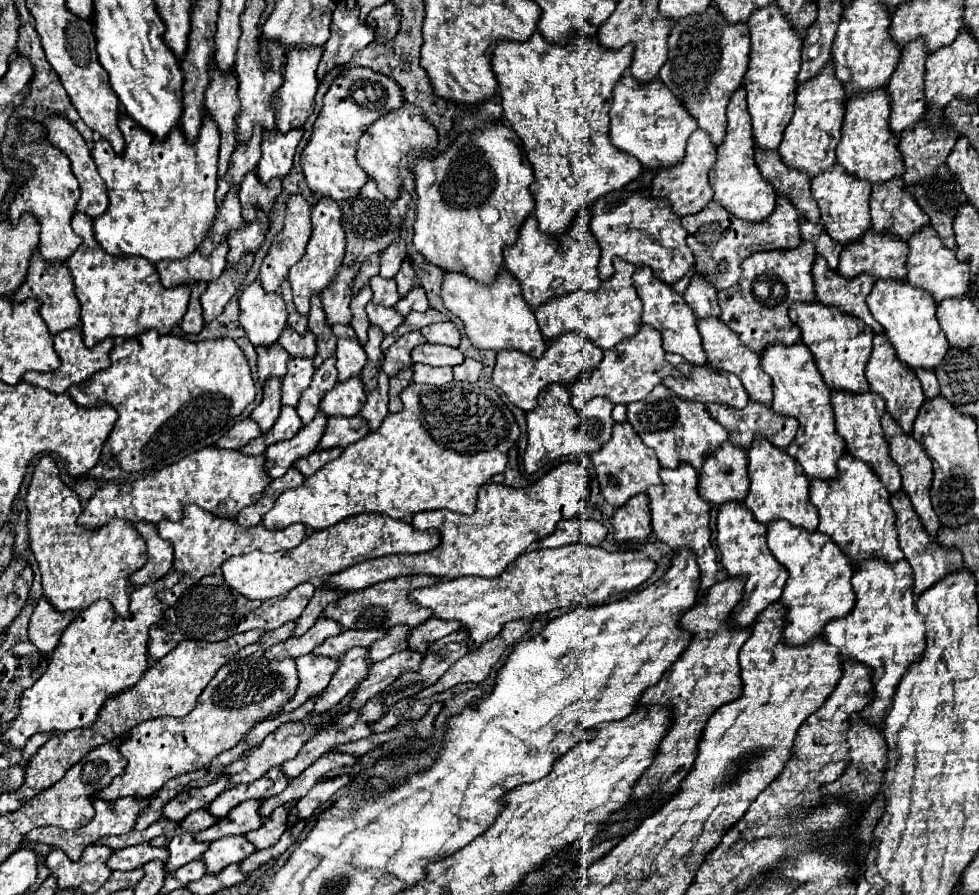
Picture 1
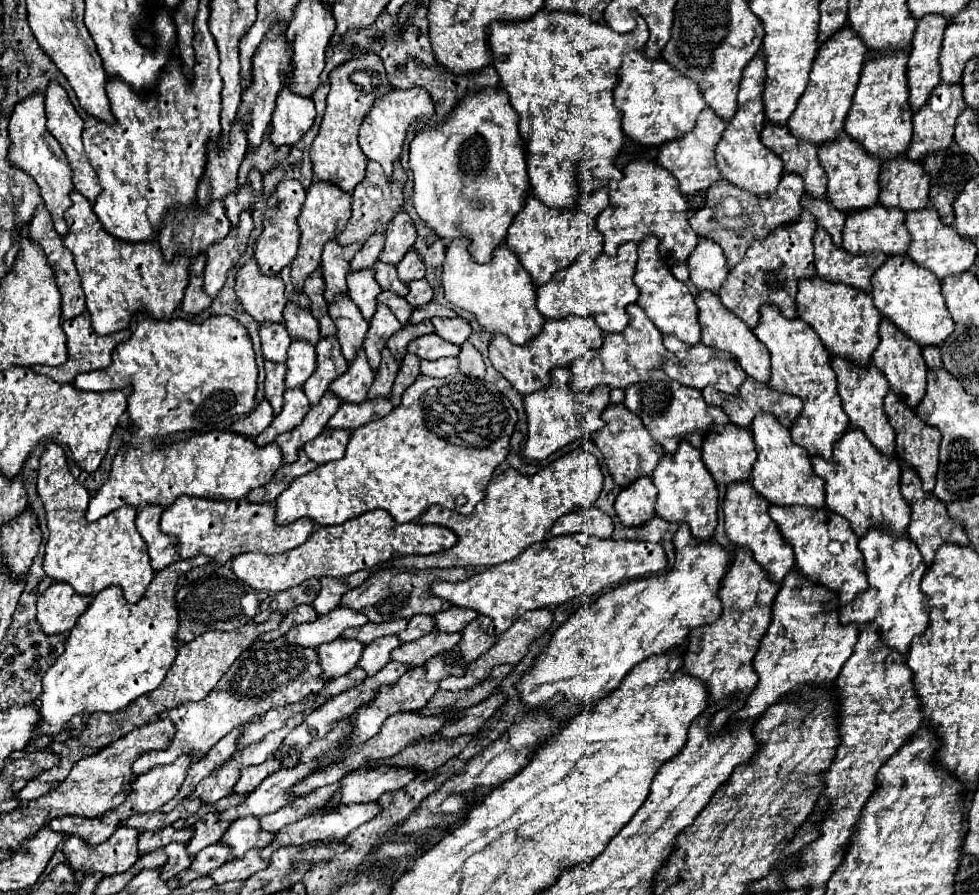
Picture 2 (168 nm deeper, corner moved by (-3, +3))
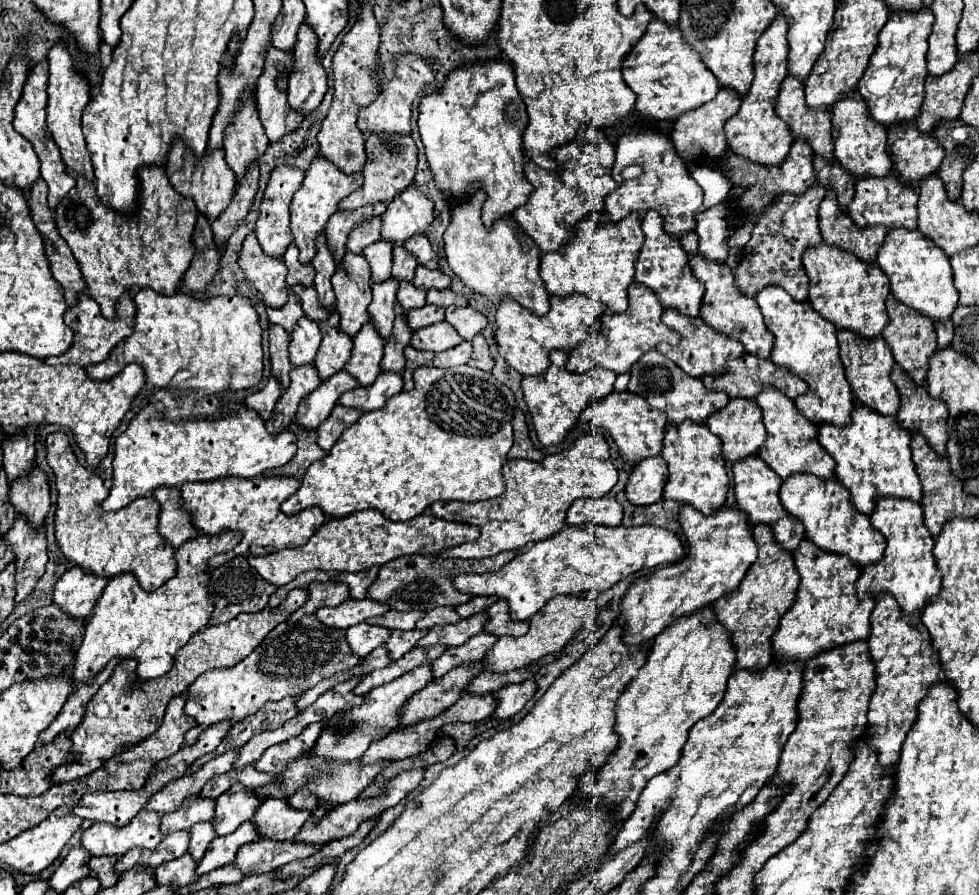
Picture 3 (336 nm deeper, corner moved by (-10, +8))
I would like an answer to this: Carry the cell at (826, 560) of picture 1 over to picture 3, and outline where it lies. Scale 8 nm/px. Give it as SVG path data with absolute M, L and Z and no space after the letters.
M792 474L780 486L780 502L788 514L804 524L806 540L820 550L848 556L858 568L880 562L886 540L870 526L870 516L858 514L858 510L850 506L850 494L846 494L846 488L840 486L838 480L832 478L830 482L818 482L818 478L810 478L810 474Z

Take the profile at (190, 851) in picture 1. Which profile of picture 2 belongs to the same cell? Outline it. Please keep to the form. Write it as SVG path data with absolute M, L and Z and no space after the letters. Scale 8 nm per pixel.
M211 811L211 813L207 813L205 817L201 817L201 819L193 825L193 827L195 827L193 839L187 843L189 855L195 855L195 853L199 853L201 849L217 843L217 841L223 837L223 833L227 831L229 825L231 825L231 821L221 821L217 811Z

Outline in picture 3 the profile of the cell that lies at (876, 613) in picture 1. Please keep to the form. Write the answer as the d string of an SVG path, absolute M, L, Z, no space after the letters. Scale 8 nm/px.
M886 498L886 502L878 502L878 510L874 510L870 520L872 526L886 538L882 560L878 566L870 566L874 576L870 594L880 596L888 592L900 604L904 614L922 612L930 598L938 596L940 590L940 574L932 556L934 538L922 522L922 506L918 502L902 502L902 498Z

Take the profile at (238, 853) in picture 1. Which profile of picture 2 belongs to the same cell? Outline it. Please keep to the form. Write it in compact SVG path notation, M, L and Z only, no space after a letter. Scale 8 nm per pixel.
M259 817L237 819L223 835L223 843L231 845L235 857L243 857L249 849L263 849L275 839L273 833L267 833L259 825Z

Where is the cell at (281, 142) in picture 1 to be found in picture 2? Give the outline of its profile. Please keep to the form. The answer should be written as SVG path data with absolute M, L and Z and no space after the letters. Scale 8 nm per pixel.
M287 81L287 85L279 91L277 107L273 111L271 141L275 145L293 145L303 133L309 131L315 119L313 99L295 95L289 85L291 83Z

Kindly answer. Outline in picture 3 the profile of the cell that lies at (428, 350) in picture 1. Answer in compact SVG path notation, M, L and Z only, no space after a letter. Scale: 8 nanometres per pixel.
M448 322L426 326L412 334L412 346L428 352L444 352L458 346L460 342L462 342L460 334Z

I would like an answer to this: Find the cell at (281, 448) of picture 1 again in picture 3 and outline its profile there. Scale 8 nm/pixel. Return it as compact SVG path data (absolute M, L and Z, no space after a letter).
M340 370L338 374L334 374L334 378L322 382L318 390L314 390L314 394L308 394L302 400L302 406L298 406L298 414L294 422L302 430L316 430L330 416L338 398L346 390L352 390L356 386L358 382L350 374L344 374L344 370Z

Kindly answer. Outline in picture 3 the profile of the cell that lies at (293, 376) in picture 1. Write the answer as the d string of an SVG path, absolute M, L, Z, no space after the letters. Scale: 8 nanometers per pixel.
M306 316L300 318L300 322L294 326L294 332L290 334L290 362L294 366L314 364L320 340L322 334L318 324L310 322Z

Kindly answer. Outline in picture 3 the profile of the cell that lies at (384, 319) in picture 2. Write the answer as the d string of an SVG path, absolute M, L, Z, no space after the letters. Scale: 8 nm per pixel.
M392 278L378 286L372 286L372 302L370 302L368 310L370 310L376 332L384 340L390 338L394 320L398 316L404 316L404 310L396 302L396 290L398 290L398 282L394 282Z

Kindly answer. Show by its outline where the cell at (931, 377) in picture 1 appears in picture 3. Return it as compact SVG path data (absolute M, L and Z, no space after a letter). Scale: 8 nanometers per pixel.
M942 322L942 326L936 326L938 336L938 350L944 350L952 342L952 322Z

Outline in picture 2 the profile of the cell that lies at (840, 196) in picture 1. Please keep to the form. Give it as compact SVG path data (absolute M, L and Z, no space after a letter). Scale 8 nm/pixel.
M847 133L839 135L839 143L831 143L831 147L819 147L819 161L825 169L829 183L827 183L827 197L831 203L841 211L857 211L867 209L877 203L879 199L879 159L871 159L871 155L863 155L859 151L859 143L851 143Z

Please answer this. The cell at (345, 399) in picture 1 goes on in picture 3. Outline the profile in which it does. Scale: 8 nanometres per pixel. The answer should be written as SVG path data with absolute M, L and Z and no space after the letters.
M368 322L356 336L354 336L354 348L352 358L344 366L350 376L358 380L360 386L370 386L376 376L380 374L380 360L382 360L384 342L378 338L378 332L374 330L372 322Z

